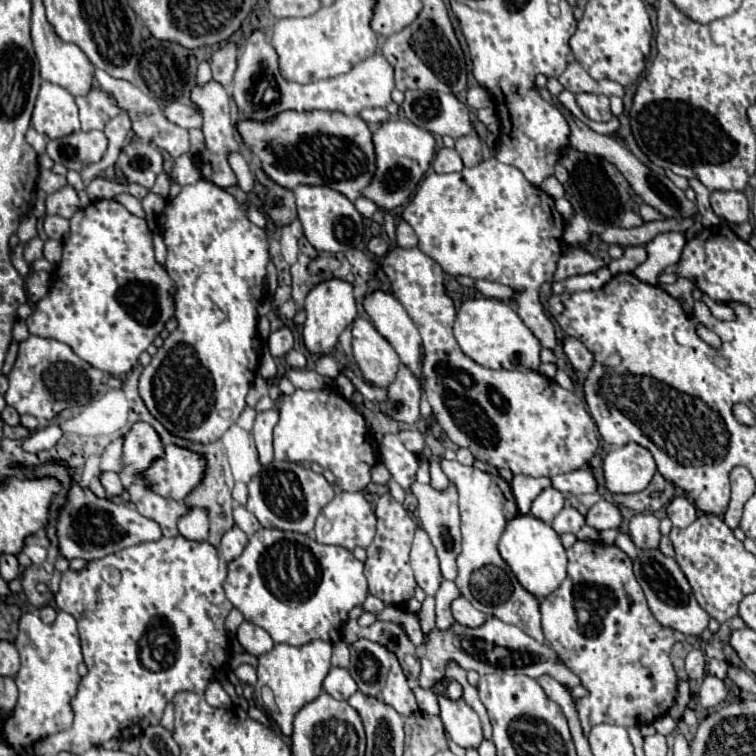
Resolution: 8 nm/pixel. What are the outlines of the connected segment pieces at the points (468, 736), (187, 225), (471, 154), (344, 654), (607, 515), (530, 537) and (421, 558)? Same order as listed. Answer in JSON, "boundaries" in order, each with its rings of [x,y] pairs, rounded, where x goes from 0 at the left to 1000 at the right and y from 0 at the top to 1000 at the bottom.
{"boundaries":[[[[586,896],[575,909],[573,917],[578,919],[581,935],[583,935],[583,951],[586,959],[594,970],[594,975],[620,991],[620,988],[634,988],[634,983],[639,980],[639,967],[636,967],[636,956],[634,956],[634,946],[615,930],[612,922],[607,922],[607,927],[597,927],[589,917],[591,917],[591,901],[594,896]]],[[[270,237],[242,247],[242,253],[218,271],[210,295],[221,324],[221,361],[231,372],[229,401],[237,430],[189,488],[184,499],[184,522],[194,541],[226,573],[253,583],[279,586],[290,581],[327,538],[324,525],[343,483],[340,464],[345,448],[340,438],[340,406],[351,393],[348,372],[356,348],[356,316],[345,300],[324,287],[303,253]]],[[[623,176],[618,181],[607,181],[602,187],[602,197],[610,205],[615,221],[626,221],[636,213],[636,187],[628,176]]],[[[448,848],[440,853],[440,869],[438,869],[440,882],[459,882],[462,880],[462,856]]],[[[795,660],[792,665],[787,665],[779,673],[774,687],[776,687],[779,697],[784,697],[790,702],[798,702],[798,700],[816,700],[824,689],[824,681],[821,681],[821,673],[813,665]]],[[[684,681],[668,694],[668,705],[660,713],[660,731],[673,745],[689,774],[713,792],[731,784],[750,763],[750,734],[739,713],[739,705],[705,681]]],[[[557,697],[549,702],[549,713],[546,713],[544,750],[549,755],[552,774],[565,787],[573,790],[583,776],[586,761],[583,761],[583,753],[581,753],[581,739],[578,739],[575,724],[573,724],[567,708]]]]}

